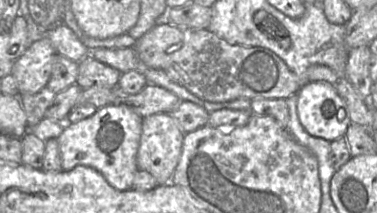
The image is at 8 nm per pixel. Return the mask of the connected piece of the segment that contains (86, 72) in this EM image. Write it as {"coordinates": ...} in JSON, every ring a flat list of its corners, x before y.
{"coordinates":[[91,55,79,61,78,68,76,84,82,89,94,86,116,87,122,74,117,69,94,59]]}

